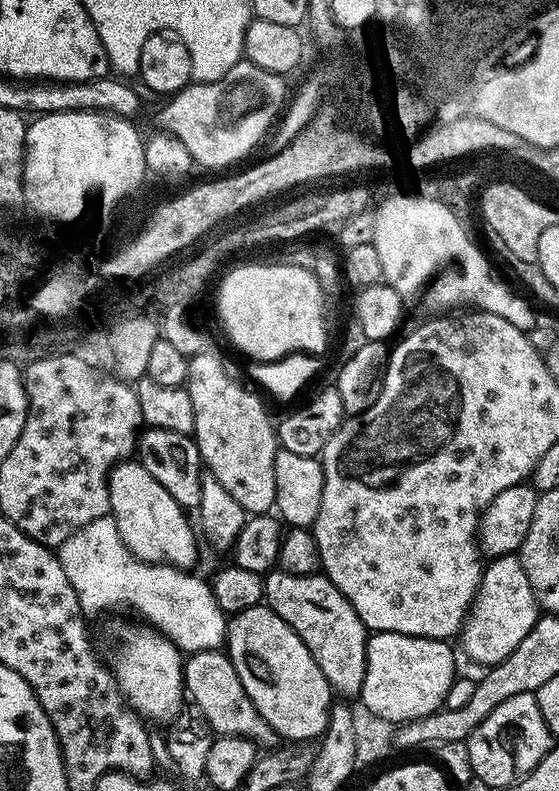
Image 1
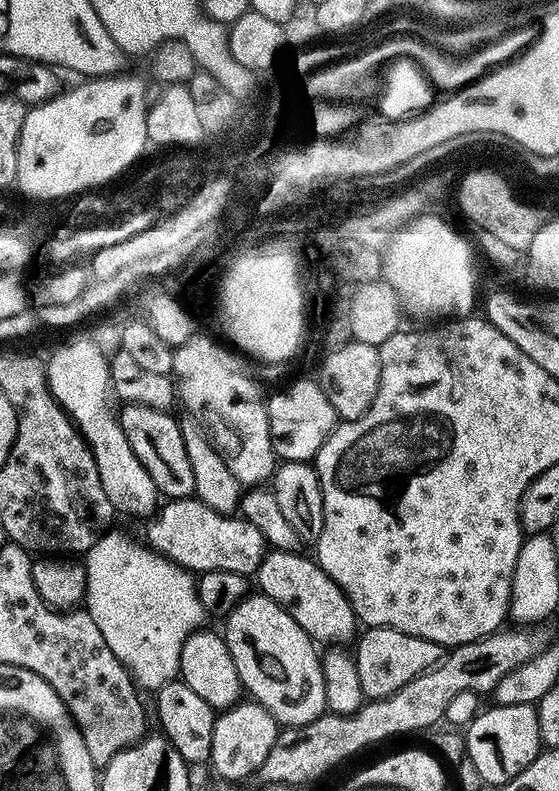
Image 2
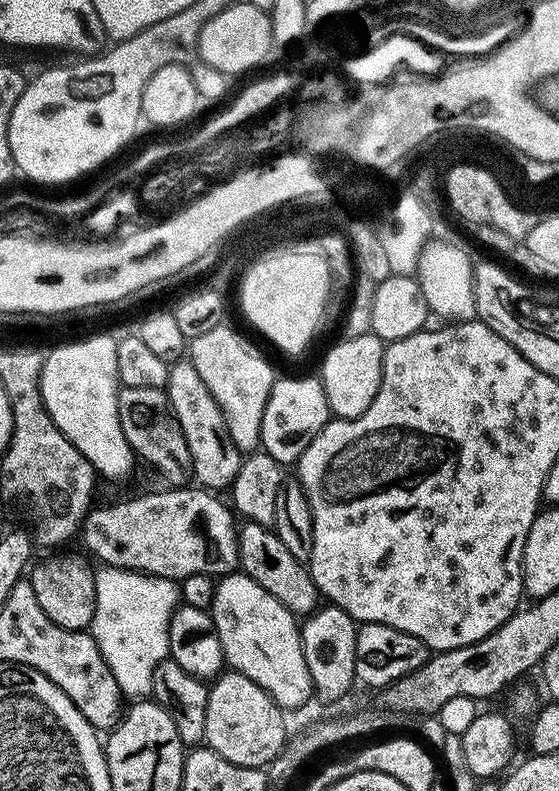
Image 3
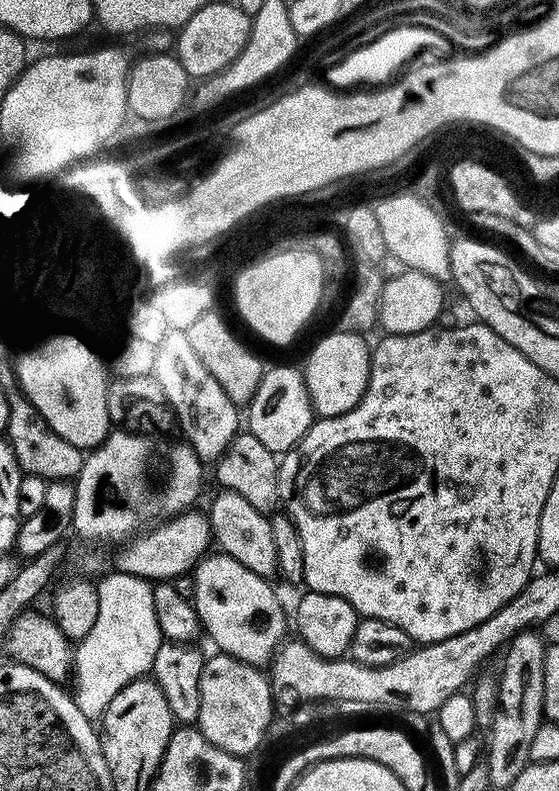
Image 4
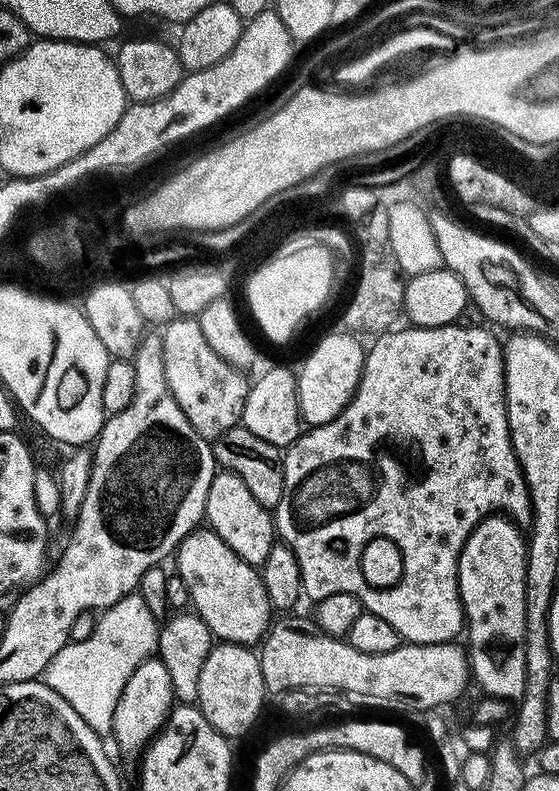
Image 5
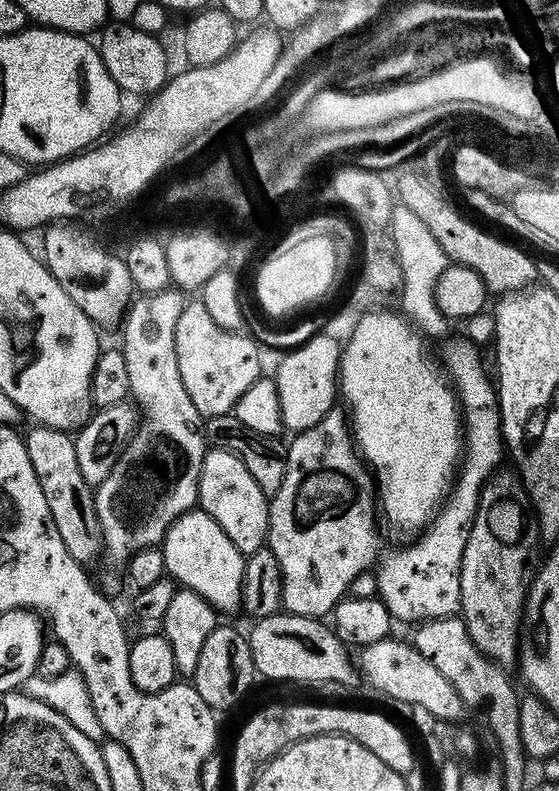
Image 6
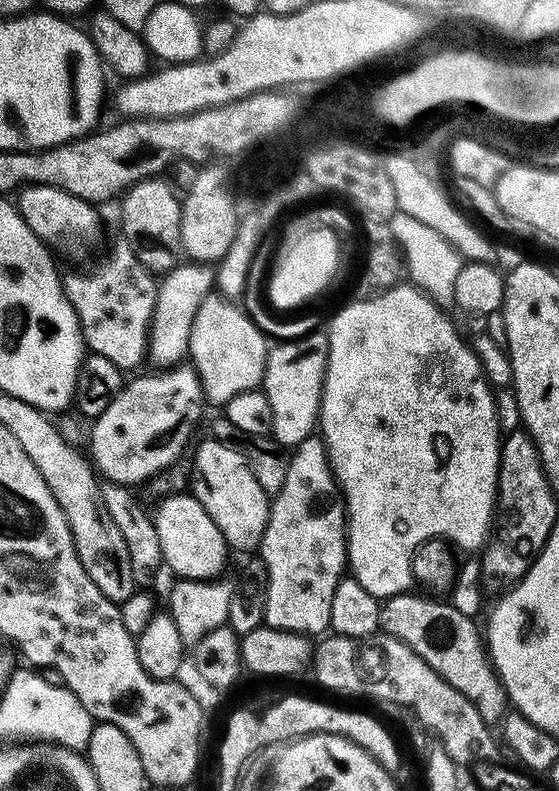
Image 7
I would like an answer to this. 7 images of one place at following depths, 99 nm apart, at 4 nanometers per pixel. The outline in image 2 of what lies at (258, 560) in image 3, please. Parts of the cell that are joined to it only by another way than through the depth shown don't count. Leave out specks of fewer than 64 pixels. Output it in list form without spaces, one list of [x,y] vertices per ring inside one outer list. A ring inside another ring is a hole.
[[[268,550],[264,553],[264,560],[254,575],[261,593],[278,602],[282,610],[286,610],[306,630],[313,642],[329,640],[332,646],[343,645],[343,640],[351,641],[357,635],[358,621],[356,611],[351,602],[344,596],[344,591],[328,577],[311,555],[300,556],[299,551],[282,552]]]

